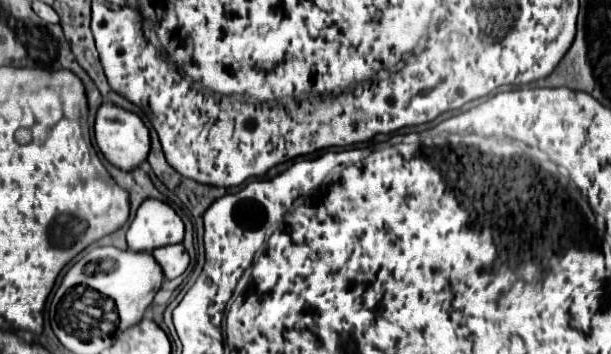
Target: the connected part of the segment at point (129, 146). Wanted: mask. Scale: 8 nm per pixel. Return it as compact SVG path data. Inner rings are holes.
M102 104L96 114L94 133L97 146L106 156L106 160L124 172L136 170L142 164L142 160L148 158L150 134L148 134L148 128L142 124L142 120L134 112L122 110L114 104Z

